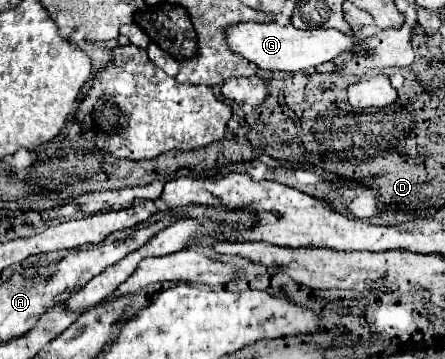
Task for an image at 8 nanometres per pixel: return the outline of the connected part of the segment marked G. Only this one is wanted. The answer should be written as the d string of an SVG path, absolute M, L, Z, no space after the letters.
M239 23L227 29L227 43L231 51L269 71L303 71L319 63L333 61L337 55L351 51L359 43L357 33L341 33L337 29L295 29L293 25L277 23Z

